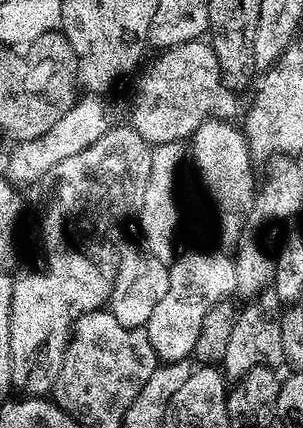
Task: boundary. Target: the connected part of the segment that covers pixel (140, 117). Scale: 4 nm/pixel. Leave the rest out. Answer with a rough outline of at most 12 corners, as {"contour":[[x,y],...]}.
{"contour":[[207,41],[161,49],[136,82],[130,125],[153,147],[237,95]]}

